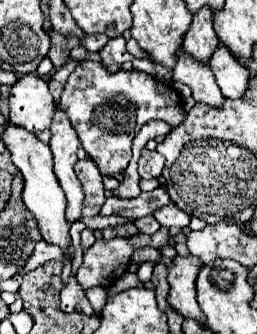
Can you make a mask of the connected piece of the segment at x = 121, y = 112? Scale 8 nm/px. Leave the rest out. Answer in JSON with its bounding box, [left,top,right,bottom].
[60,61,184,177]

